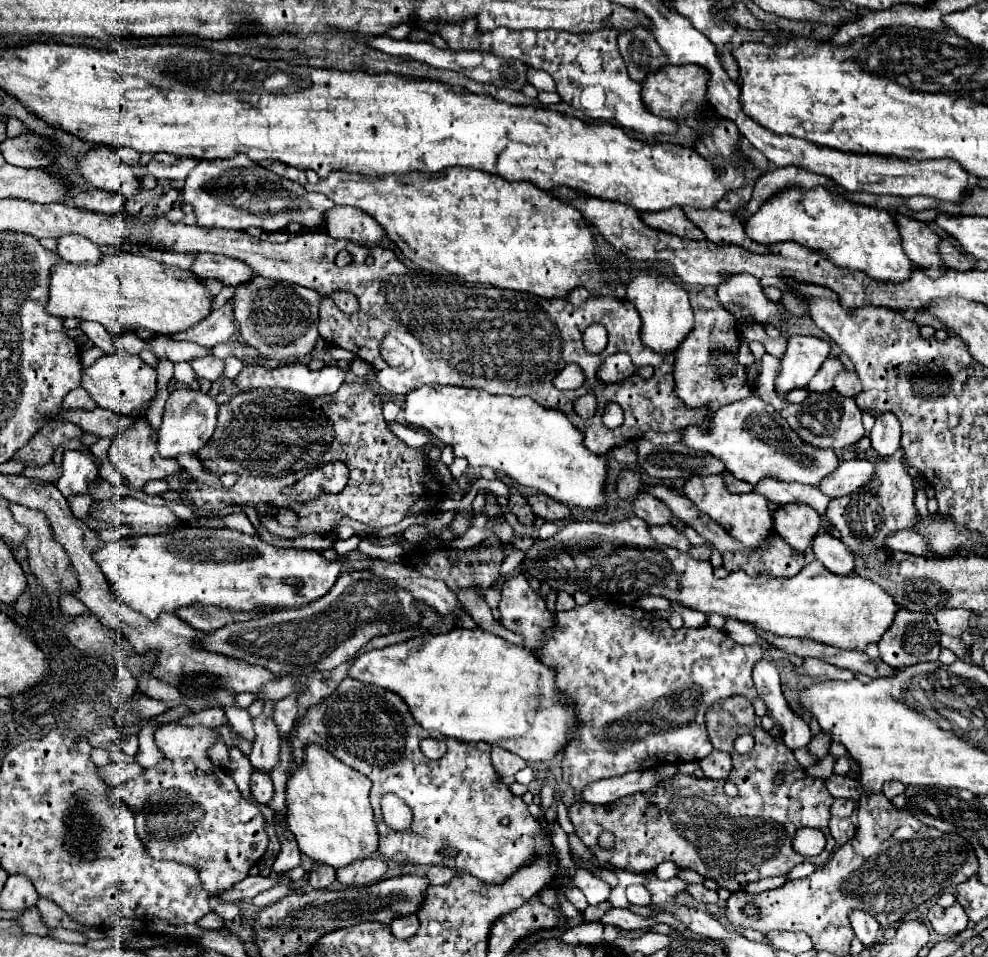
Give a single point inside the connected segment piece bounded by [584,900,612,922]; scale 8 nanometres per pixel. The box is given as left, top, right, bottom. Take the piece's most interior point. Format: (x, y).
(592, 913)

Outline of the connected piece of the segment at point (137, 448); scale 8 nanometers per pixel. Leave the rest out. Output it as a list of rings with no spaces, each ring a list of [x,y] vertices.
[[[146,416],[134,420],[134,424],[113,438],[108,450],[108,459],[115,469],[125,478],[127,485],[132,490],[142,490],[142,486],[152,478],[166,478],[168,474],[180,470],[180,464],[174,458],[164,458],[158,454],[156,444],[152,442],[154,428],[150,426]]]

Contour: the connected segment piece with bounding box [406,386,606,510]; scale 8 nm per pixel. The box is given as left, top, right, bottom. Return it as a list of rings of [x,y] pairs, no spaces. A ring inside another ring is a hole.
[[[420,386],[406,396],[406,422],[428,430],[442,444],[450,444],[454,448],[454,456],[468,458],[470,466],[490,466],[516,484],[526,486],[532,492],[548,494],[568,506],[578,506],[582,510],[606,508],[606,460],[584,446],[584,432],[578,430],[560,410],[544,408],[528,396],[494,396],[484,390],[460,386]]]

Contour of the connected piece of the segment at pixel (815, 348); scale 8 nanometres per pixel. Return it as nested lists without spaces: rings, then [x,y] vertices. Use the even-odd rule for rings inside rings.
[[[792,336],[788,340],[788,350],[780,360],[782,368],[776,378],[778,396],[784,398],[790,390],[804,388],[828,356],[830,342],[814,336]]]

